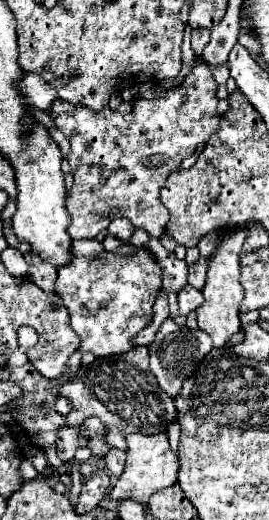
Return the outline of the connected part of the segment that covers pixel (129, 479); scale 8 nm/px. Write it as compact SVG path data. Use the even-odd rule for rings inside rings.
M132 433L126 437L128 441L128 459L126 459L126 467L124 473L120 475L118 483L114 485L114 489L110 491L110 499L120 501L120 499L132 499L138 503L148 503L150 495L170 487L176 483L178 479L178 467L180 467L180 459L178 455L170 449L168 443L168 435L156 433L156 435L142 435L142 433Z

